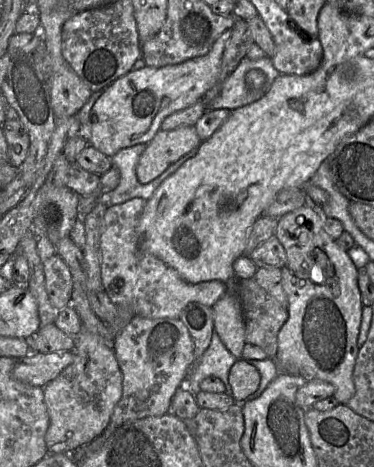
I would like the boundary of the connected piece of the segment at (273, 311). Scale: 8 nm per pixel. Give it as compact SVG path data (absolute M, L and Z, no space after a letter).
M254 278L236 280L232 290L241 303L246 343L261 347L275 359L278 333L288 319L287 304L267 293Z

